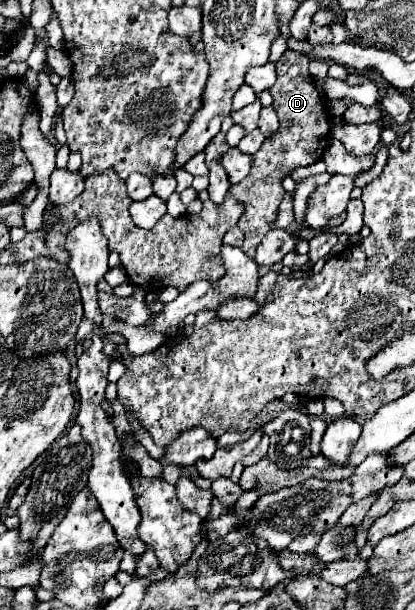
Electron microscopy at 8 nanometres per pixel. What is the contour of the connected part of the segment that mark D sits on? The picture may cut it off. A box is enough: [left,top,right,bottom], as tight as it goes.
[229,49,329,257]

